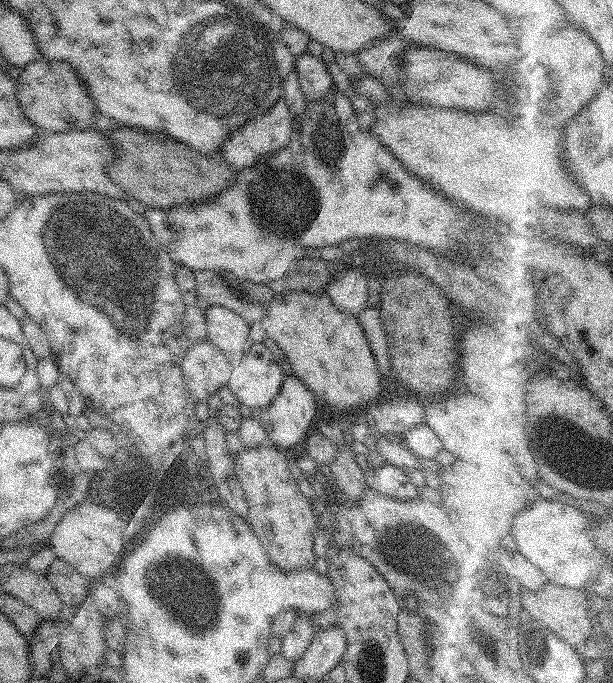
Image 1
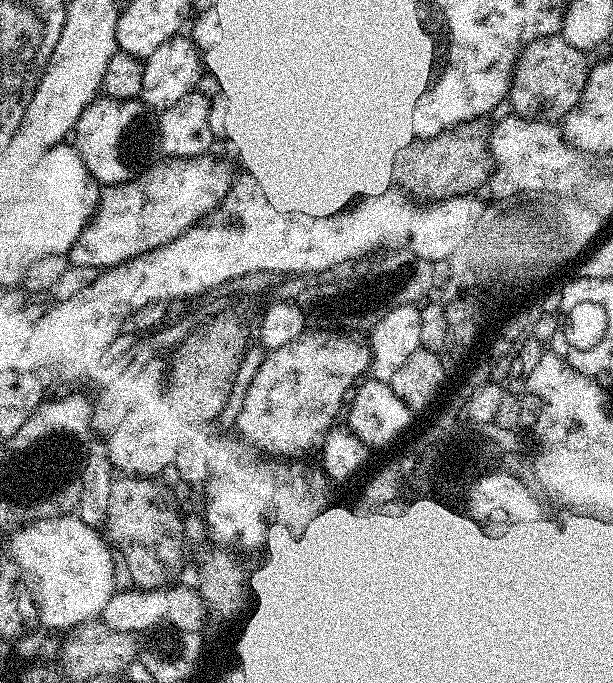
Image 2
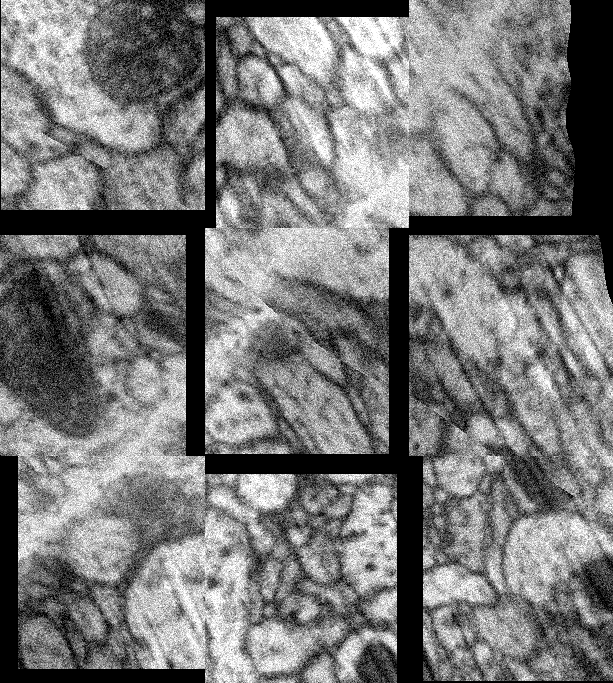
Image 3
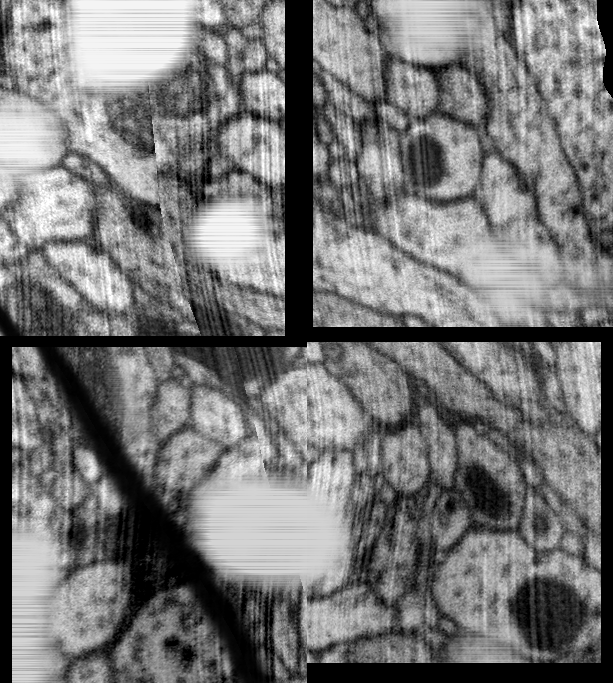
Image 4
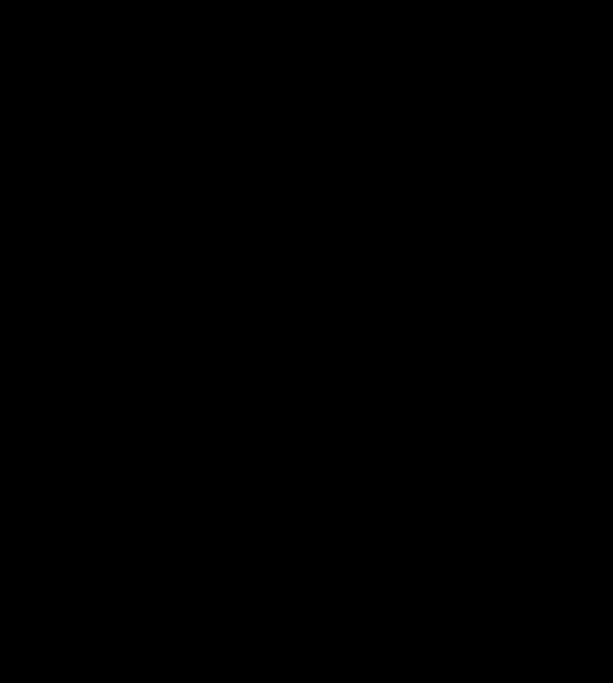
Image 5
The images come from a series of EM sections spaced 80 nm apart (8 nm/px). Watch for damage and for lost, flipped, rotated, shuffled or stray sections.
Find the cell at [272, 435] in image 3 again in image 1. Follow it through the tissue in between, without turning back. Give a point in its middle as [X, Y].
[255, 380]

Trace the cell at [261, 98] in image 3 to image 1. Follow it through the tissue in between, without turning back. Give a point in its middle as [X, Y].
[315, 81]

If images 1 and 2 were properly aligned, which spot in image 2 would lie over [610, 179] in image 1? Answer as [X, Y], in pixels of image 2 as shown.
[60, 232]

